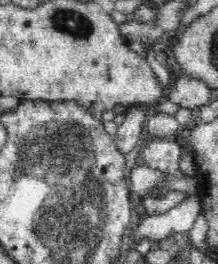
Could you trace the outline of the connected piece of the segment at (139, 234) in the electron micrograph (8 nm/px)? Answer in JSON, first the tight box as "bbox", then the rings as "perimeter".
{"bbox":[134,194,202,243],"perimeter":[[[198,194],[187,195],[185,199],[163,215],[141,217],[135,230],[134,243],[142,238],[157,242],[173,233],[187,233],[198,216],[202,214]]]}

